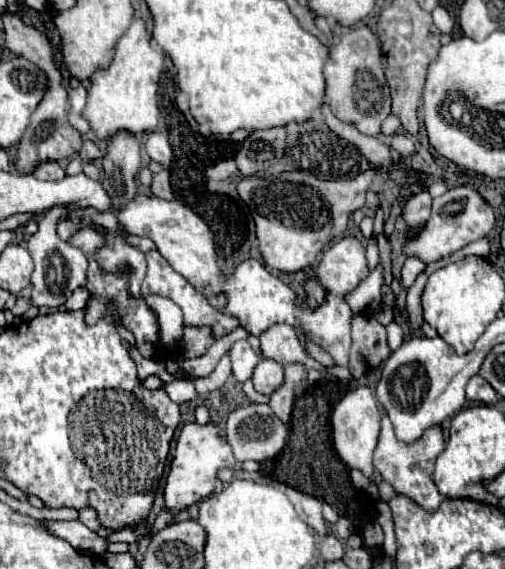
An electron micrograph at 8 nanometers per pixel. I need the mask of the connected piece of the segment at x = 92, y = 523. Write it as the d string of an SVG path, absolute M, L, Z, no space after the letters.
M81 508L79 510L79 520L89 528L101 528L101 522L99 522L97 512L93 508Z

